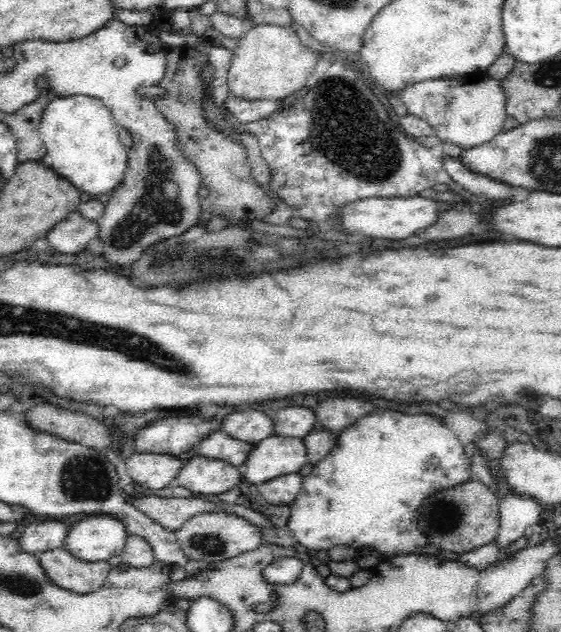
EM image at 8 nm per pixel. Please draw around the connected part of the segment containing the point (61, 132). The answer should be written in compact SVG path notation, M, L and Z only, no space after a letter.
M57 96L42 113L39 133L52 158L50 168L81 193L110 194L123 181L128 152L120 141L116 119L100 99Z

